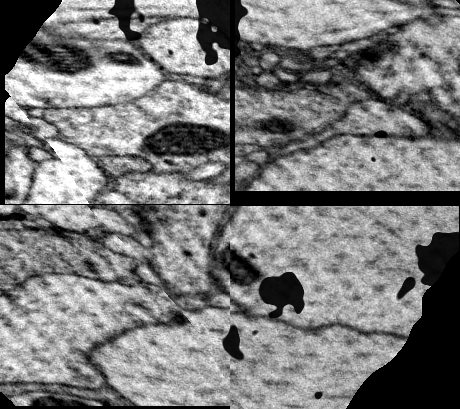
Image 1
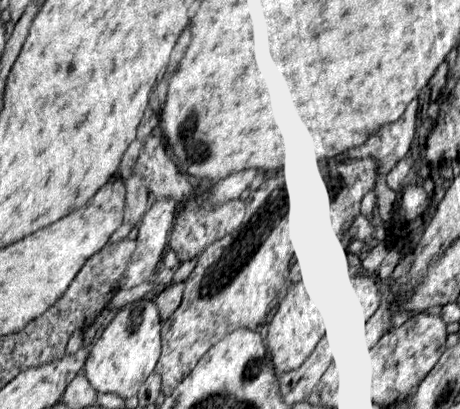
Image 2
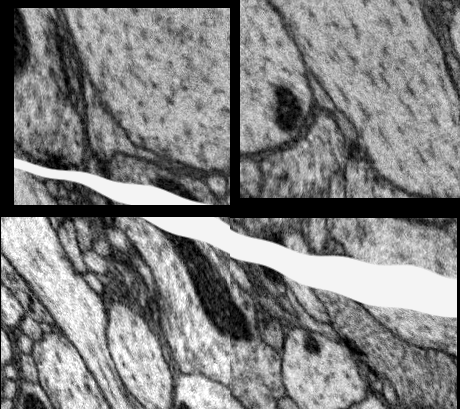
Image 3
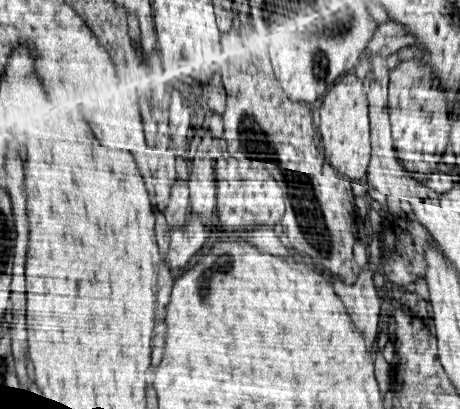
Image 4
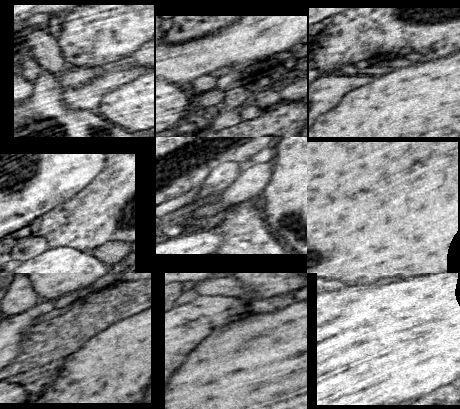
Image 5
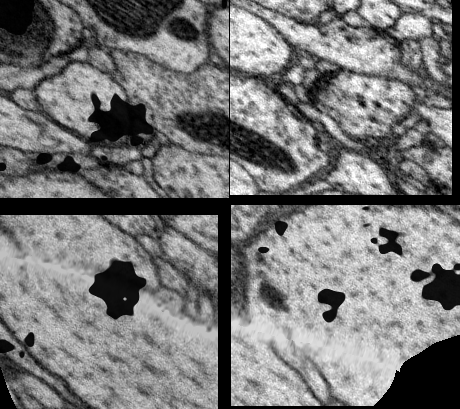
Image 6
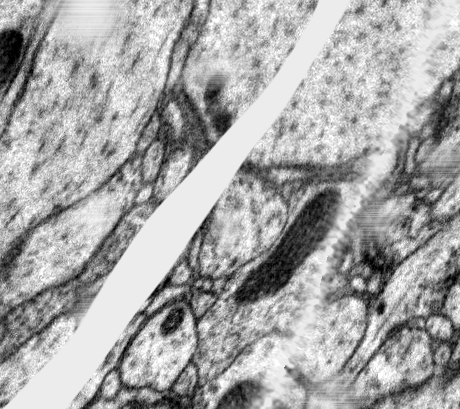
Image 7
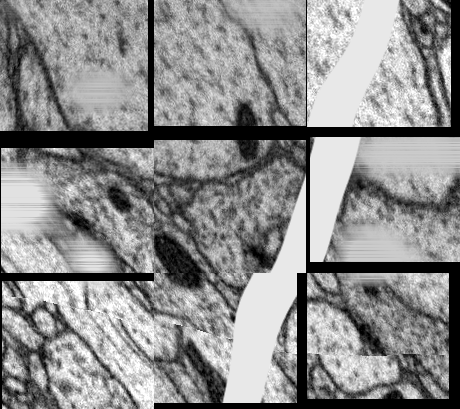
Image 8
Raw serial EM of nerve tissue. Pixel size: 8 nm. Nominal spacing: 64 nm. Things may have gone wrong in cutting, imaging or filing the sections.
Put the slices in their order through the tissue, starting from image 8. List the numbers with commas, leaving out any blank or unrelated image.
8, 1, 3, 5, 2, 4, 7, 6

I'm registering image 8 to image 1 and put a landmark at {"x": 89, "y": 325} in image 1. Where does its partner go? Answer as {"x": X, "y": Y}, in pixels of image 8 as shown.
{"x": 424, "y": 235}

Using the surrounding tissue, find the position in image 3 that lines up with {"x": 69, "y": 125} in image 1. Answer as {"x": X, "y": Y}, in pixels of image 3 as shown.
{"x": 269, "y": 395}

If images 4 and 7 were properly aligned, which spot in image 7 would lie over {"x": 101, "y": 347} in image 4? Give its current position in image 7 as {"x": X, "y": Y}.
{"x": 139, "y": 0}

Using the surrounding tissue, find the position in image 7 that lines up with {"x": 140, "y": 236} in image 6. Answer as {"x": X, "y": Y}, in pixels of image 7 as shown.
{"x": 146, "y": 197}

